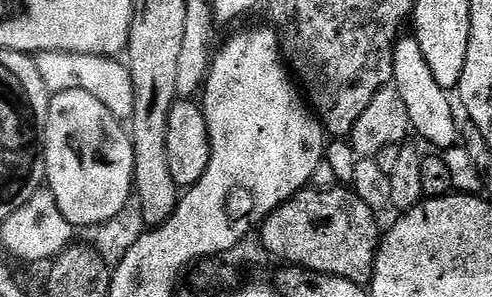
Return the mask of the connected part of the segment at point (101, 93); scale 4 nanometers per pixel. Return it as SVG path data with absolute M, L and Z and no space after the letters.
M50 50L36 55L35 61L39 68L39 76L43 76L43 84L47 84L50 95L82 90L95 96L95 100L99 100L99 104L103 104L103 108L107 108L118 120L132 119L135 92L131 84L129 67L124 61L117 58L51 52Z

